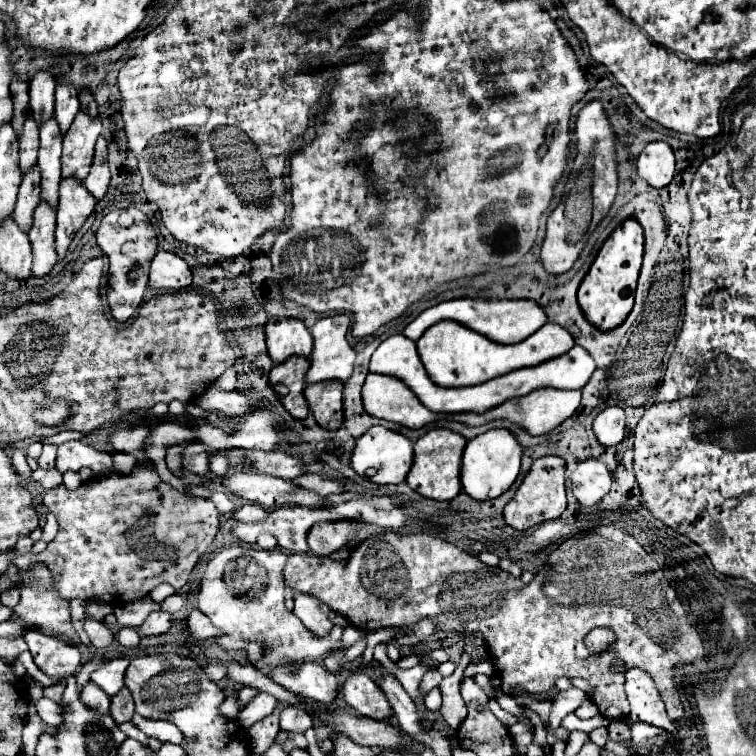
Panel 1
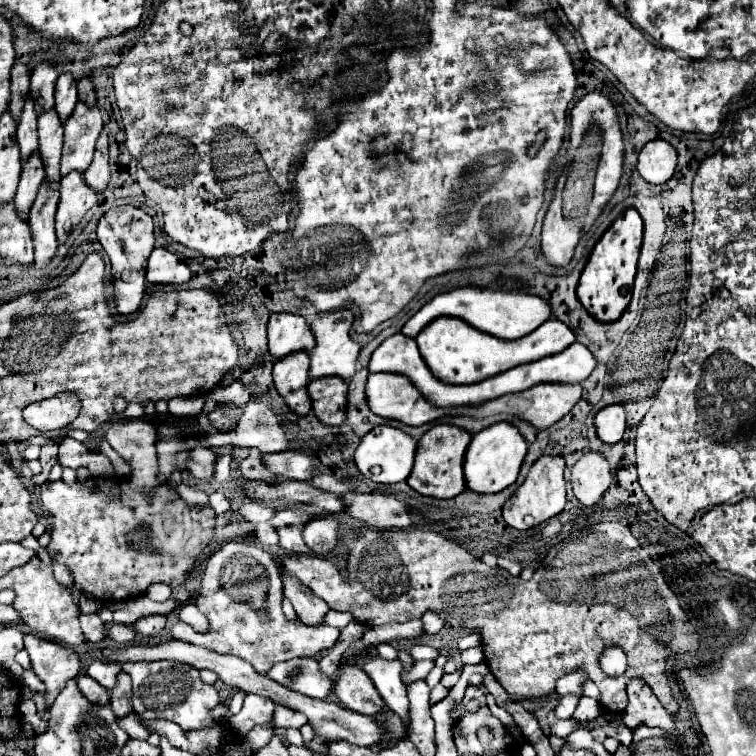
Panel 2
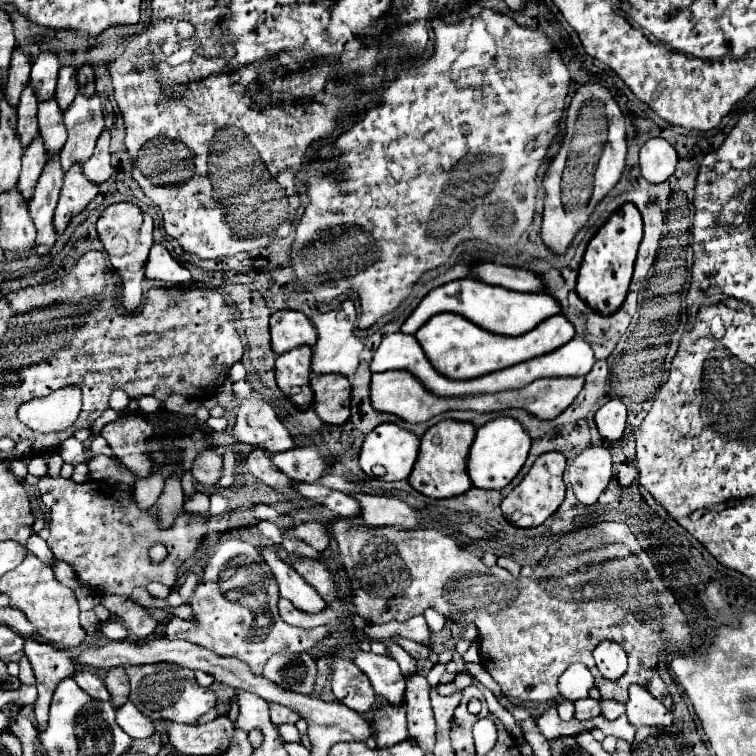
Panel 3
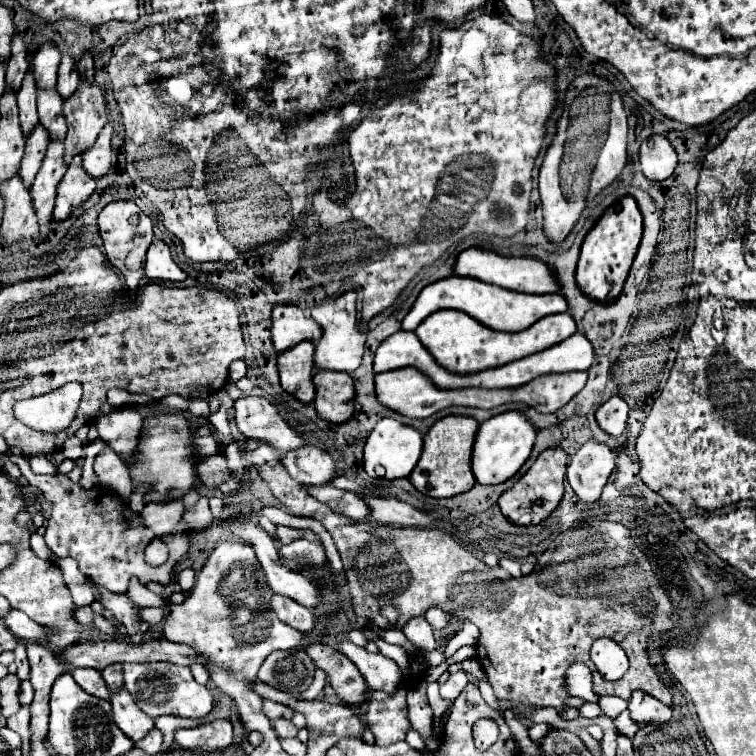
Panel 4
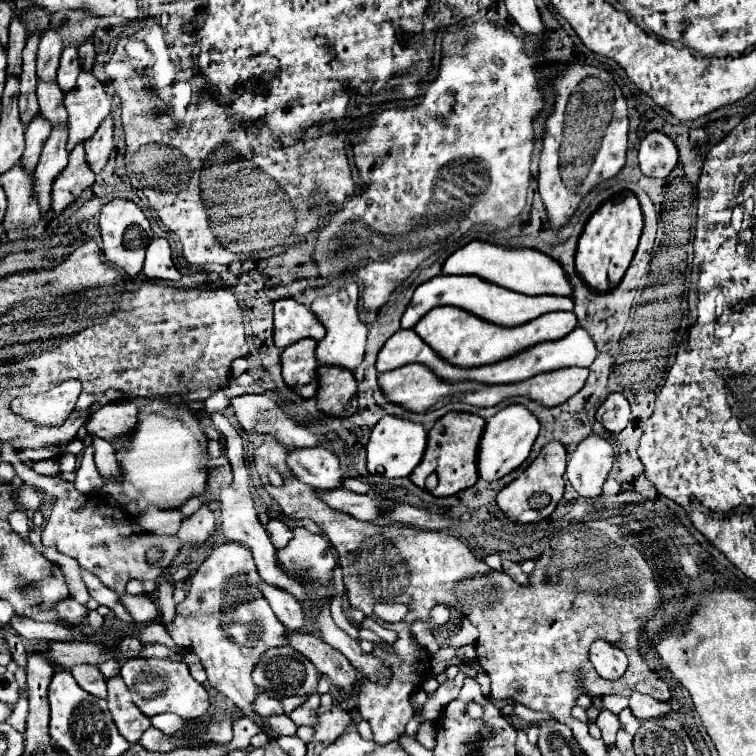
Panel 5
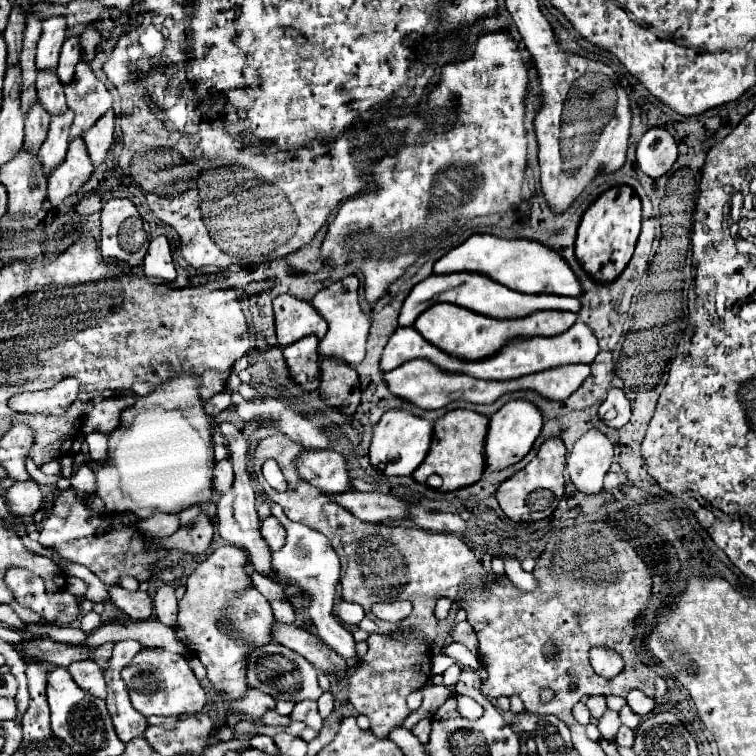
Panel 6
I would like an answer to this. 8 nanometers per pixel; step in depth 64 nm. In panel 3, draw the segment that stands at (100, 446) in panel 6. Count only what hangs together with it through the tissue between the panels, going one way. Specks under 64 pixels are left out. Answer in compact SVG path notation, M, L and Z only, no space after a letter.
M99 455L96 458L90 458L88 460L88 468L90 468L90 474L97 482L108 482L108 484L114 484L114 486L122 486L122 490L132 490L136 478L134 474L126 468L126 466L120 466L120 462L114 458L108 458L106 455Z

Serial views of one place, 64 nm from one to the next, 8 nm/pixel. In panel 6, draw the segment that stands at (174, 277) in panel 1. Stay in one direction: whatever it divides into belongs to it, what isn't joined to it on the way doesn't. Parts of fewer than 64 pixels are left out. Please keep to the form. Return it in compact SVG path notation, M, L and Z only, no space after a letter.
M158 236L150 242L142 266L144 266L144 274L150 278L162 278L166 282L172 282L176 278L172 252L170 252L170 244L166 236Z

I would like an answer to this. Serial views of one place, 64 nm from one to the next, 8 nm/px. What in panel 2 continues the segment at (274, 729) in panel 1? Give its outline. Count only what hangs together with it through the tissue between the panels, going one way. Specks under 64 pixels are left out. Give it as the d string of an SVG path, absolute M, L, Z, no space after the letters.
M256 726L256 728L252 728L252 730L246 734L252 752L256 752L256 750L262 748L264 744L268 744L270 736L272 736L272 732L270 732L266 726Z

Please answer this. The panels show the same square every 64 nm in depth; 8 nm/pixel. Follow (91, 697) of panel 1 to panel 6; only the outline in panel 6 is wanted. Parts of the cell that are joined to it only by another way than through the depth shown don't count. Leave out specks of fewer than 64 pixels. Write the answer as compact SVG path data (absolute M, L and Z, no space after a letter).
M76 660L68 666L68 672L72 674L74 682L88 694L94 694L96 698L106 696L106 684L100 666L94 660Z

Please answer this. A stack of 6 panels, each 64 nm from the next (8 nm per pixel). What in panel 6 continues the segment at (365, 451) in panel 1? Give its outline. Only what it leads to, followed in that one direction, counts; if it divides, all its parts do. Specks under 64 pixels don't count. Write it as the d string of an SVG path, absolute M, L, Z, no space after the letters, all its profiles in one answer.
M394 408L388 410L380 422L374 426L374 436L370 444L370 462L372 466L380 466L386 476L410 476L426 458L432 444L432 424L426 418L414 416L408 410Z

